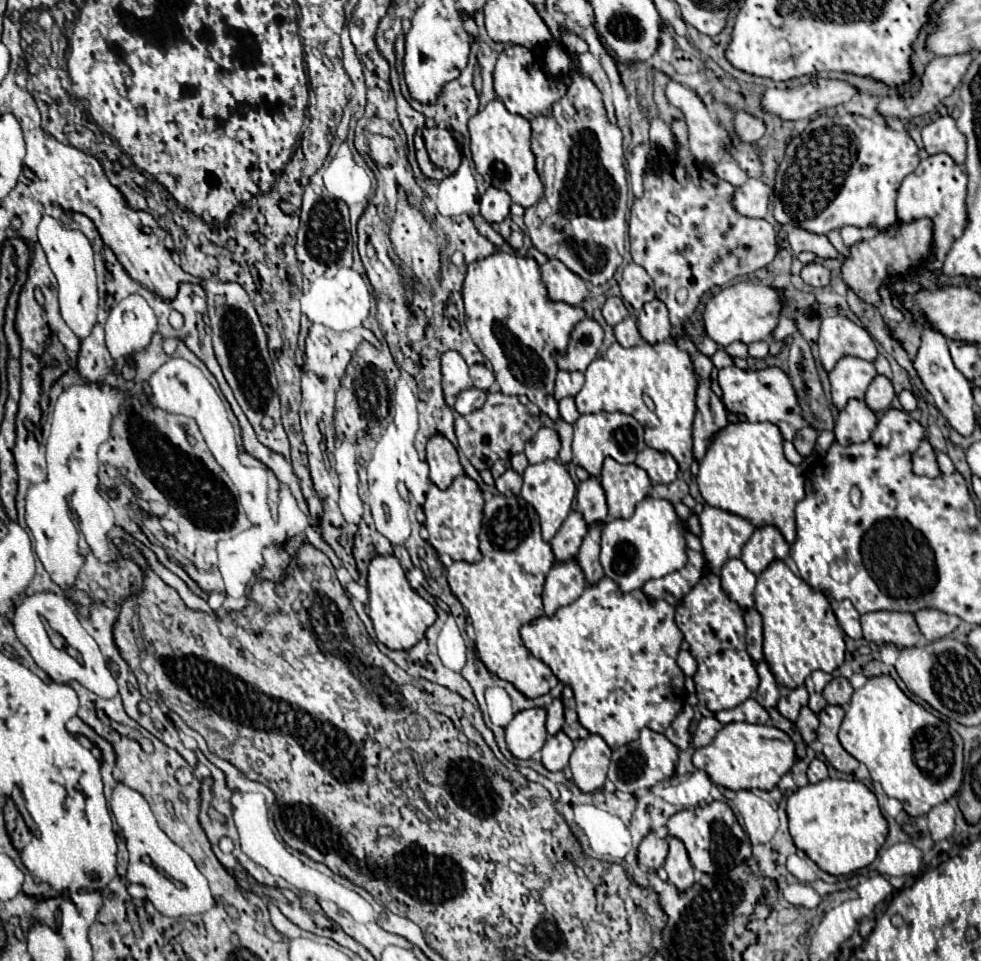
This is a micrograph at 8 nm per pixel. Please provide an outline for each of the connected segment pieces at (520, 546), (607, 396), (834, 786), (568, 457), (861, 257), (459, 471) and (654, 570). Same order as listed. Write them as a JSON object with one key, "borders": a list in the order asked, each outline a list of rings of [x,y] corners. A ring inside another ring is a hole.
{"borders":[[[[494,495],[484,505],[484,521],[478,539],[482,559],[478,563],[454,563],[448,569],[450,591],[464,605],[472,621],[476,651],[486,669],[498,679],[510,681],[524,697],[542,697],[558,685],[558,679],[548,665],[538,661],[524,647],[520,627],[544,613],[542,589],[554,563],[552,549],[540,537],[540,523],[534,507],[522,497]]],[[[612,343],[602,357],[596,357],[586,369],[586,383],[582,391],[574,397],[578,413],[626,413],[632,415],[644,427],[644,441],[648,447],[670,453],[680,471],[688,471],[692,457],[692,421],[696,417],[696,373],[692,369],[692,357],[672,345],[664,343],[642,343],[636,347],[622,347]],[[648,397],[654,409],[644,401]]],[[[824,779],[816,785],[808,783],[806,787],[800,787],[788,797],[786,813],[788,813],[790,835],[794,839],[794,845],[800,851],[804,851],[822,871],[830,875],[850,875],[862,867],[868,867],[876,859],[878,849],[884,845],[888,835],[888,823],[880,813],[874,793],[860,781]]],[[[494,253],[486,259],[474,261],[468,267],[468,275],[464,279],[464,287],[462,287],[462,295],[464,295],[464,307],[466,307],[466,327],[468,333],[472,335],[474,343],[478,345],[478,349],[482,351],[482,355],[492,363],[496,381],[502,389],[504,395],[526,395],[534,405],[540,407],[542,413],[546,413],[554,423],[556,423],[556,431],[562,443],[558,461],[562,465],[572,461],[572,425],[564,423],[560,419],[558,413],[558,403],[554,399],[554,379],[558,373],[556,361],[552,357],[554,351],[564,351],[568,345],[568,337],[572,327],[582,321],[586,317],[584,309],[568,305],[568,303],[552,303],[546,295],[546,287],[540,279],[540,269],[538,263],[534,259],[526,259],[526,257],[518,257],[518,255],[510,255],[510,253]]],[[[916,219],[910,223],[894,223],[890,229],[878,233],[874,239],[862,241],[850,247],[850,259],[844,259],[842,277],[848,287],[866,303],[880,305],[878,287],[886,277],[902,277],[908,269],[916,267],[930,255],[932,247],[932,221],[930,219]]],[[[432,437],[426,447],[426,461],[430,465],[430,481],[438,489],[448,489],[448,485],[464,475],[464,469],[458,461],[458,453],[454,445],[446,437]]],[[[646,497],[636,505],[636,511],[630,519],[608,521],[602,527],[600,563],[604,567],[604,575],[616,581],[620,593],[630,593],[640,589],[648,579],[664,577],[682,569],[686,565],[686,541],[672,503]]]]}

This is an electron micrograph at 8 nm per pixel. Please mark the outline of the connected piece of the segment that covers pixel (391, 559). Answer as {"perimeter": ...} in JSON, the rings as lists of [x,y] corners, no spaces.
{"perimeter":[[[376,555],[368,565],[368,615],[374,623],[374,631],[380,643],[390,649],[410,649],[436,621],[434,607],[424,601],[408,583],[400,561],[394,555]]]}

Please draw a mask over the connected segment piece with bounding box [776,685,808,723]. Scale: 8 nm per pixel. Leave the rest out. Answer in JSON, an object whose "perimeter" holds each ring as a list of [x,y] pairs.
{"perimeter":[[[802,685],[802,687],[794,689],[794,691],[786,691],[786,693],[780,697],[776,709],[778,709],[788,721],[794,723],[794,721],[798,719],[800,709],[802,709],[806,703],[808,703],[808,691],[806,691],[806,687]]]}

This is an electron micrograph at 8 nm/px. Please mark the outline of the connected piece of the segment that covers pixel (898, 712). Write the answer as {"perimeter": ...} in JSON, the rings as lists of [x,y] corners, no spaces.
{"perimeter":[[[890,675],[872,677],[866,681],[864,687],[854,691],[838,739],[854,759],[858,759],[868,767],[870,779],[874,783],[880,783],[888,797],[898,799],[910,817],[926,815],[932,807],[948,801],[960,789],[962,767],[964,767],[962,745],[956,745],[952,741],[948,733],[948,725],[944,721],[928,713],[922,705],[908,699]]]}

